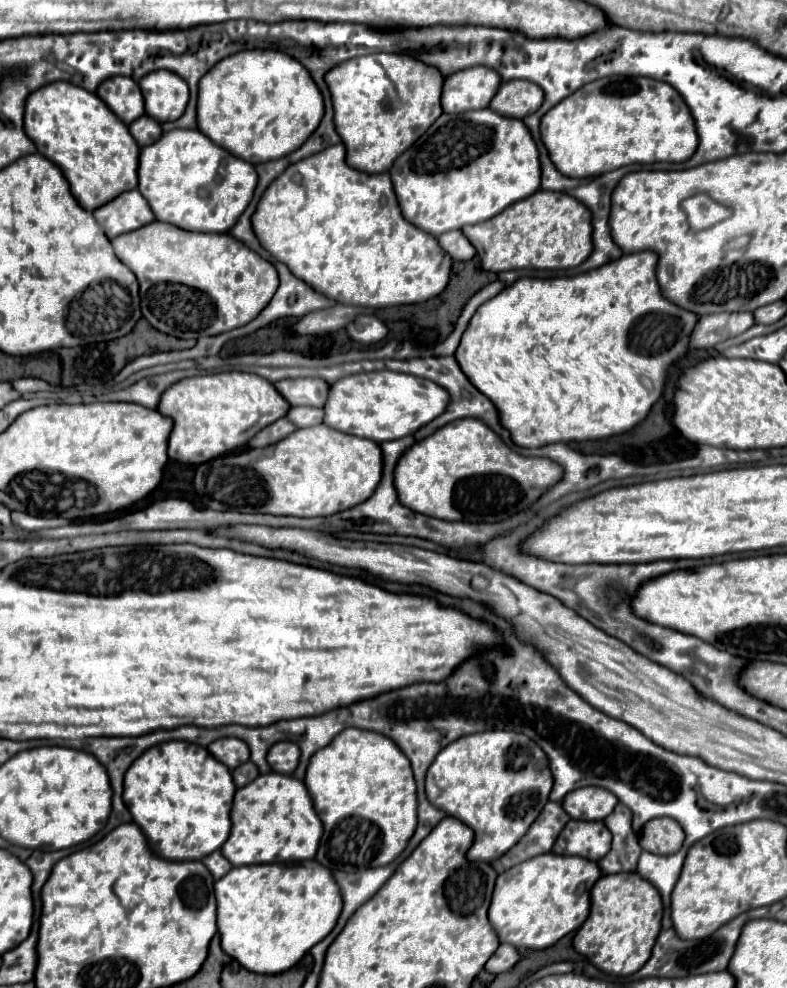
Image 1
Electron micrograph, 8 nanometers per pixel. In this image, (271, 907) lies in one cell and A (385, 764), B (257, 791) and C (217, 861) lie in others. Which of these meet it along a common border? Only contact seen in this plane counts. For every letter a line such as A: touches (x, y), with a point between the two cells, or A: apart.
A: touches (322, 865)
B: touches (273, 862)
C: touches (224, 875)

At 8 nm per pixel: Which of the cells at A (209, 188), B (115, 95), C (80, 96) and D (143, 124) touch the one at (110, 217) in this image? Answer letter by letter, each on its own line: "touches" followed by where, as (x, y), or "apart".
A: touches (147, 203)
B: apart
C: touches (113, 198)
D: apart

